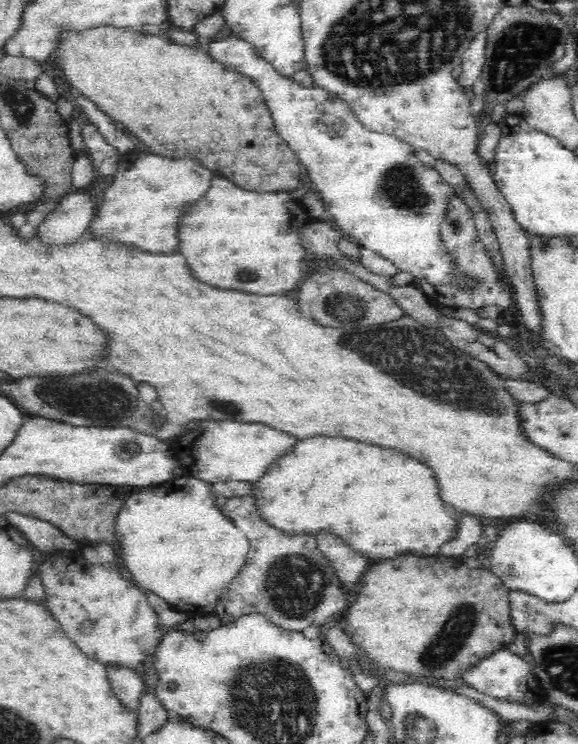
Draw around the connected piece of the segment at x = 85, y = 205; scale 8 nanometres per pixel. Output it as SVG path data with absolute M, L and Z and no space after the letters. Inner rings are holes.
M71 193L57 201L57 207L48 216L48 220L40 225L37 236L46 244L70 244L88 235L91 222L96 217L96 206L88 193Z

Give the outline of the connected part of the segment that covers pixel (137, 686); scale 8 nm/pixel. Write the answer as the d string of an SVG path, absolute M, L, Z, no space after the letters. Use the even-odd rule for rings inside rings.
M108 665L107 671L114 695L132 715L138 716L140 700L148 690L144 678L130 668Z

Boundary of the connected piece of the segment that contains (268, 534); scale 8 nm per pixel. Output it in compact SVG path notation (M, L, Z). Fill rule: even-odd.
M236 496L226 501L221 511L247 536L250 540L250 554L247 556L246 563L242 566L240 574L234 578L232 584L229 584L226 590L226 596L221 597L220 612L222 623L232 623L241 616L252 613L266 615L274 625L284 628L288 631L302 631L304 628L317 627L323 629L328 618L346 608L346 594L344 594L344 585L338 579L336 571L326 559L325 553L316 548L314 536L308 534L294 534L290 536L287 532L274 528L267 520L264 520L258 512L255 496Z

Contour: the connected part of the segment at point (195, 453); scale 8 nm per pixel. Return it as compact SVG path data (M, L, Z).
M203 420L187 430L185 436L172 440L171 448L184 472L200 480L212 484L228 480L257 483L270 465L288 454L297 442L295 436L267 424Z

